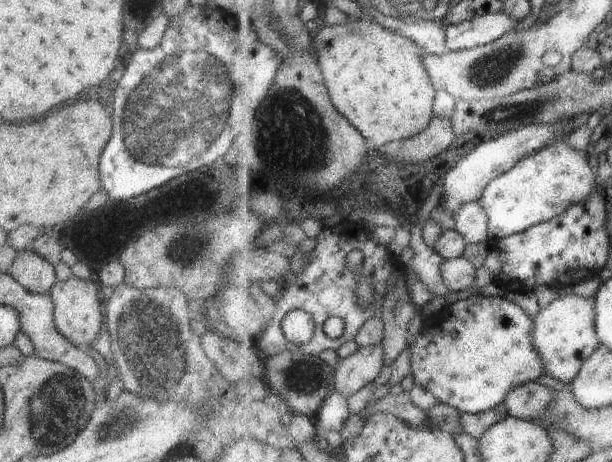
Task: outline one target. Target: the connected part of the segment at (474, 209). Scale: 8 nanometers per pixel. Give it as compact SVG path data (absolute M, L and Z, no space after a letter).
M479 201L465 205L455 216L457 223L456 230L461 233L467 244L479 244L487 242L490 238L490 216L488 215L485 205Z

